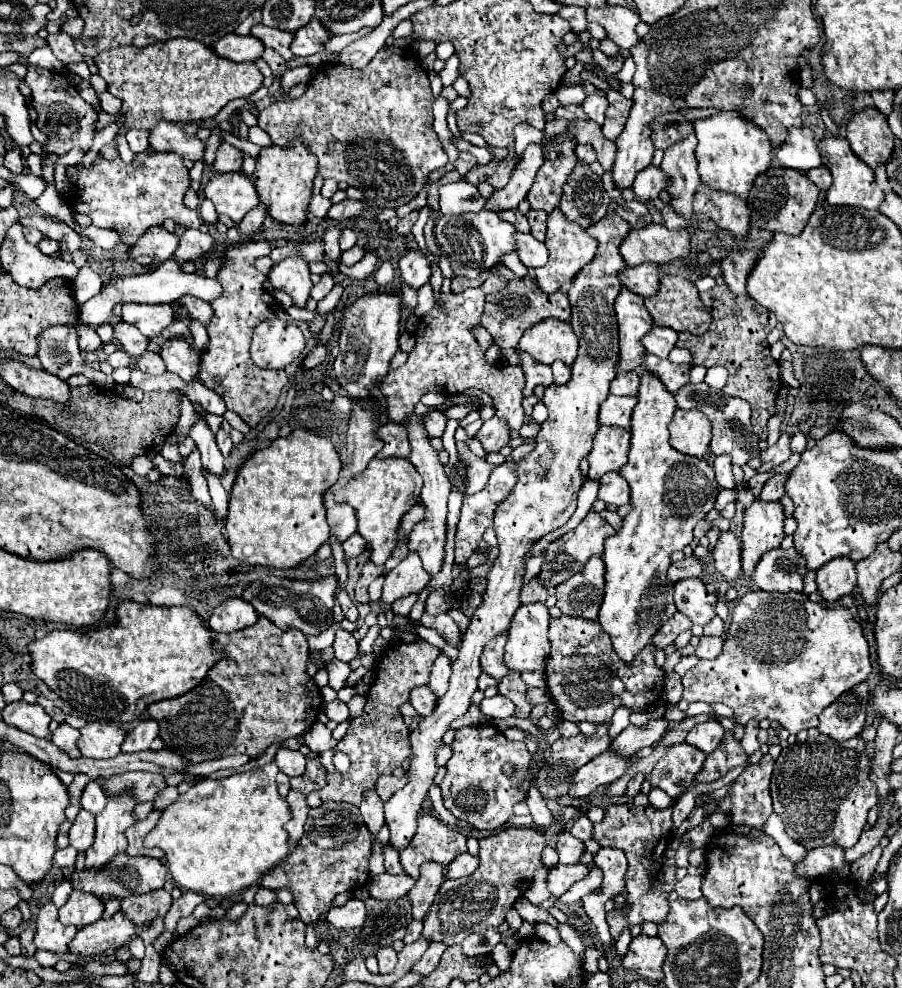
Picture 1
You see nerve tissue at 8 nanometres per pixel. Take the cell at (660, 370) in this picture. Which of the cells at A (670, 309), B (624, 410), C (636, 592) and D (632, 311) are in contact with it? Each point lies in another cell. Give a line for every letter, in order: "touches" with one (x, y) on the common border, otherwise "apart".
A: apart
B: apart
C: touches (659, 379)
D: touches (642, 360)

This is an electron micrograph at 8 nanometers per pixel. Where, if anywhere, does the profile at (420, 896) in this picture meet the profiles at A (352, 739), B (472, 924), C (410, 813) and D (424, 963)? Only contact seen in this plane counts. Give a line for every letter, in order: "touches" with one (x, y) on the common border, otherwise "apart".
A: apart
B: touches (433, 899)
C: apart
D: apart

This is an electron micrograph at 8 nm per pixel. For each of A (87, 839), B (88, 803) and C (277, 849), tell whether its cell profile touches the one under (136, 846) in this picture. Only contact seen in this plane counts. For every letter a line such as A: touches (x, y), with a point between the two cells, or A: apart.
A: apart
B: apart
C: touches (153, 847)

